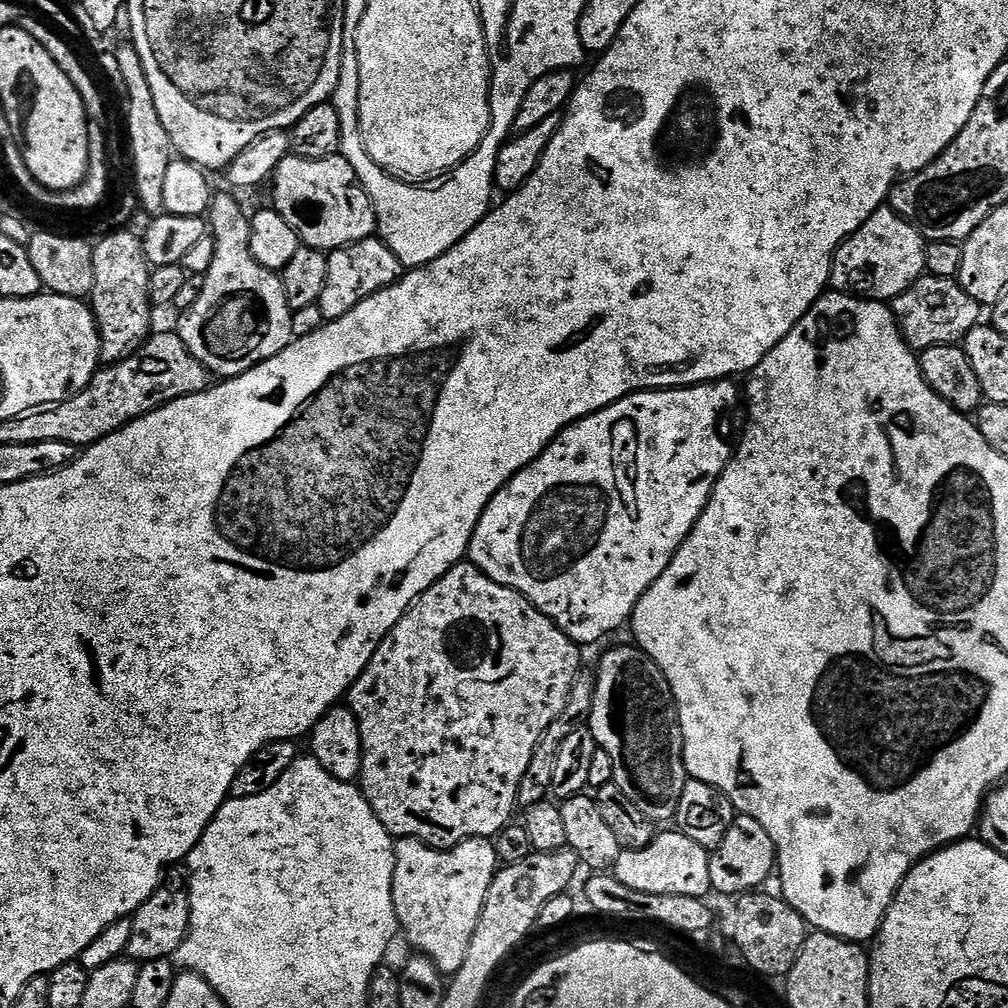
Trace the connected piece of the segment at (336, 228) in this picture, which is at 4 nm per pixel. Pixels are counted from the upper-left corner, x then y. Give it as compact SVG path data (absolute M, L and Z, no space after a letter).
M290 154L278 162L276 171L272 173L271 188L271 203L276 212L294 226L303 247L319 248L327 254L335 248L344 248L347 244L377 235L372 199L364 193L356 179L356 171L350 162L346 162L343 154L321 160L307 160Z

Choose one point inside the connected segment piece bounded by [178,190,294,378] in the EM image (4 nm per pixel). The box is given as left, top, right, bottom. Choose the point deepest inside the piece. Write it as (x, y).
(241, 319)

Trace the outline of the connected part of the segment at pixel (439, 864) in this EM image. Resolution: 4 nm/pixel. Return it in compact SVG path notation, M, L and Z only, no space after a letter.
M400 838L395 845L392 893L397 925L419 955L428 956L438 971L451 978L466 962L474 926L478 926L490 882L498 871L495 843L477 838L441 850L429 848L422 840Z

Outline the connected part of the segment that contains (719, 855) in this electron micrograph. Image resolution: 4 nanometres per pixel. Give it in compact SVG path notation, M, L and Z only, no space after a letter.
M737 815L736 821L726 830L726 838L718 842L718 846L711 849L708 861L710 862L710 882L712 892L720 896L739 898L746 892L755 892L763 889L768 879L773 879L777 871L776 847L770 834L758 823L755 818Z

